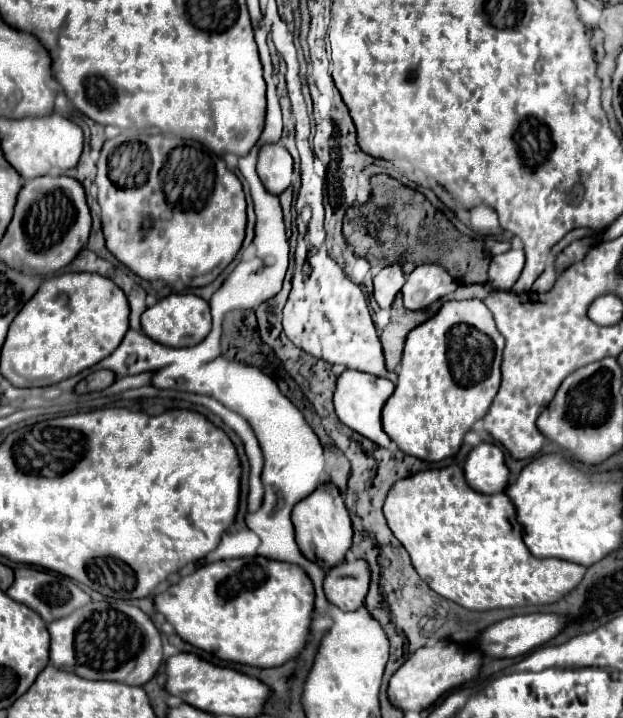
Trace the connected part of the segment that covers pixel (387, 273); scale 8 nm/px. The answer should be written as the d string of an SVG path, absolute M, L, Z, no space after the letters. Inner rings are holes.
M395 263L395 265L389 265L381 271L377 271L373 275L373 285L375 285L375 291L373 291L373 297L377 301L377 305L381 309L387 309L391 307L395 295L401 291L405 283L405 277L403 277L403 271L401 267Z

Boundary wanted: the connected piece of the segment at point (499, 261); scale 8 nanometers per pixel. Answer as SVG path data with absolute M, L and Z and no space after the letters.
M511 249L507 253L495 255L489 267L489 285L497 291L509 291L521 275L525 265L523 249Z

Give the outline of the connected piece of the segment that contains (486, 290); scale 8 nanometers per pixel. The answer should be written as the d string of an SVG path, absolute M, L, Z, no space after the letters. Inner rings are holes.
M465 285L461 287L461 299L487 299L491 291L489 285Z

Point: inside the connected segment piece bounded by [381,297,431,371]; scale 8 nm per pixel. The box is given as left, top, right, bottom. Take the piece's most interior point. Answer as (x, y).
(402, 321)

